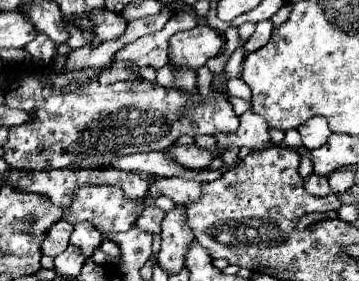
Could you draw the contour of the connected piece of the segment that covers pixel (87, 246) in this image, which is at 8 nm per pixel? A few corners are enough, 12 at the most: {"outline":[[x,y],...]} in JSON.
{"outline":[[90,222],[74,224],[70,244],[90,258],[102,236]]}

